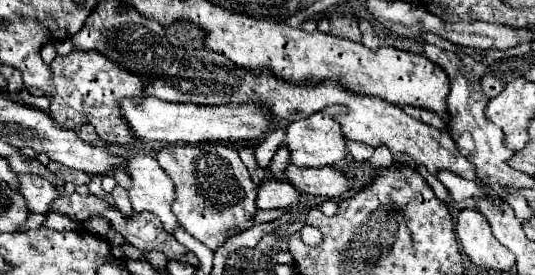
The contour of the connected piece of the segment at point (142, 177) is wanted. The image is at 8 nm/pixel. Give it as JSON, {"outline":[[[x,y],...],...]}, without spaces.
{"outline":[[[149,152],[135,154],[127,160],[127,174],[131,178],[129,200],[133,210],[157,214],[165,230],[171,234],[179,226],[171,212],[171,202],[175,200],[173,180],[161,170],[159,162]]]}

